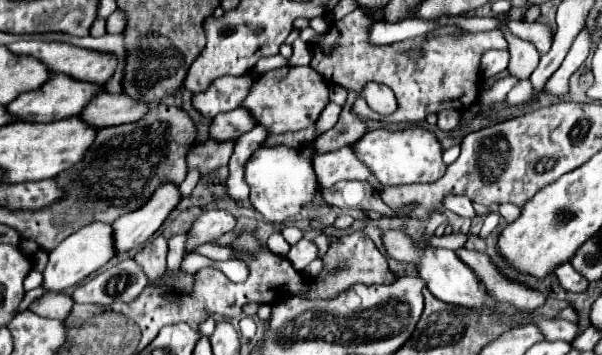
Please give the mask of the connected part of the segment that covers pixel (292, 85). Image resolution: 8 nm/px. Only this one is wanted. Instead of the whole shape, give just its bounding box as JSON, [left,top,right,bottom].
[240,67,328,135]

